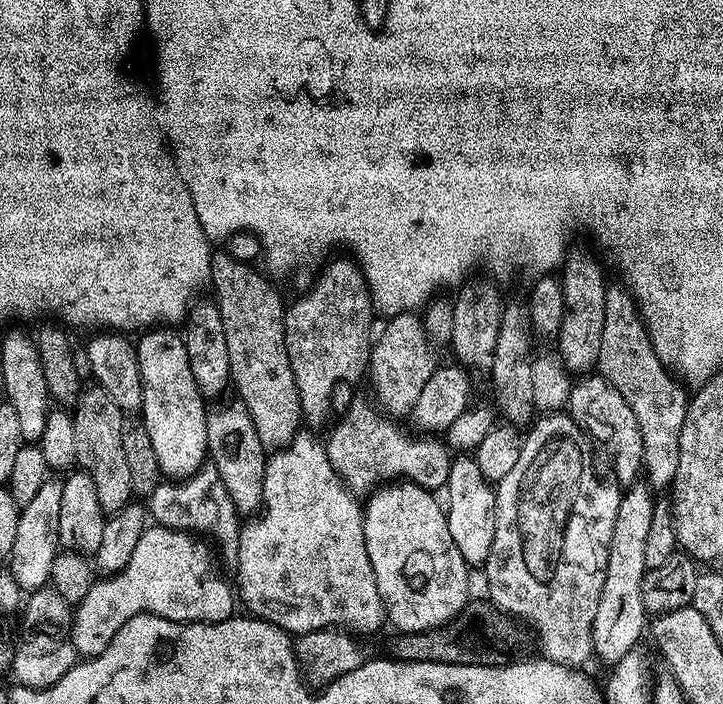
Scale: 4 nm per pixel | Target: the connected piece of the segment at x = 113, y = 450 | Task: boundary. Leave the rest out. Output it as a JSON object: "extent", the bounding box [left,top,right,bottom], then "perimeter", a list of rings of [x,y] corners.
{"extent":[71,386,133,514],"perimeter":[[[99,386],[85,387],[74,403],[71,413],[74,426],[74,443],[76,464],[87,466],[94,478],[94,487],[98,490],[98,504],[106,514],[122,510],[133,499],[130,486],[130,465],[126,462],[126,454],[122,450],[122,426],[126,414]]]}

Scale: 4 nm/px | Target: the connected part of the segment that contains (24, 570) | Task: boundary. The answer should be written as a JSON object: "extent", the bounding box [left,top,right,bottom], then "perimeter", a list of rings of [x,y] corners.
{"extent":[10,479,63,590],"perimeter":[[[47,479],[39,487],[38,494],[20,509],[18,535],[14,537],[14,550],[10,557],[10,571],[21,590],[42,588],[50,581],[50,566],[54,566],[54,558],[61,551],[58,517],[62,510],[63,485],[63,479]]]}

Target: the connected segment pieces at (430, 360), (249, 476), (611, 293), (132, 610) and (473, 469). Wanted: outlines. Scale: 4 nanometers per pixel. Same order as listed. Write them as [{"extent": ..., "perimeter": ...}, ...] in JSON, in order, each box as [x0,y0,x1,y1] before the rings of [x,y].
[{"extent":[366,310,438,418],"perimeter":[[[409,310],[391,317],[385,324],[388,325],[384,333],[375,337],[366,376],[369,381],[372,379],[371,395],[375,403],[389,416],[404,418],[411,413],[418,402],[418,394],[422,394],[422,388],[436,372],[438,361],[432,357],[434,346],[424,332],[423,319],[415,311]]]},{"extent":[206,398,266,514],"perimeter":[[[239,398],[225,399],[208,408],[206,434],[208,435],[208,460],[218,470],[222,486],[226,486],[237,512],[256,514],[264,502],[264,461],[266,449],[254,430],[254,422]]]},{"extent":[596,282,690,489],"perimeter":[[[620,282],[609,283],[606,290],[606,322],[602,322],[602,346],[598,350],[596,368],[599,375],[630,402],[630,410],[634,410],[634,418],[638,418],[644,451],[642,472],[645,477],[648,475],[649,489],[671,489],[678,474],[678,444],[682,442],[690,392],[658,358],[636,299]]]},{"extent":[70,527,234,657],"perimeter":[[[145,527],[128,565],[113,576],[93,582],[86,598],[75,605],[70,642],[76,648],[77,657],[102,654],[102,650],[110,646],[114,634],[135,616],[155,614],[176,624],[217,624],[229,619],[234,612],[234,588],[216,573],[211,551],[213,549],[193,533]]]},{"extent":[446,454,496,566],"perimeter":[[[460,454],[450,466],[450,478],[446,485],[446,511],[450,538],[458,546],[458,554],[470,566],[482,566],[490,558],[490,546],[494,546],[494,518],[496,517],[496,489],[482,474],[475,455]]]}]

